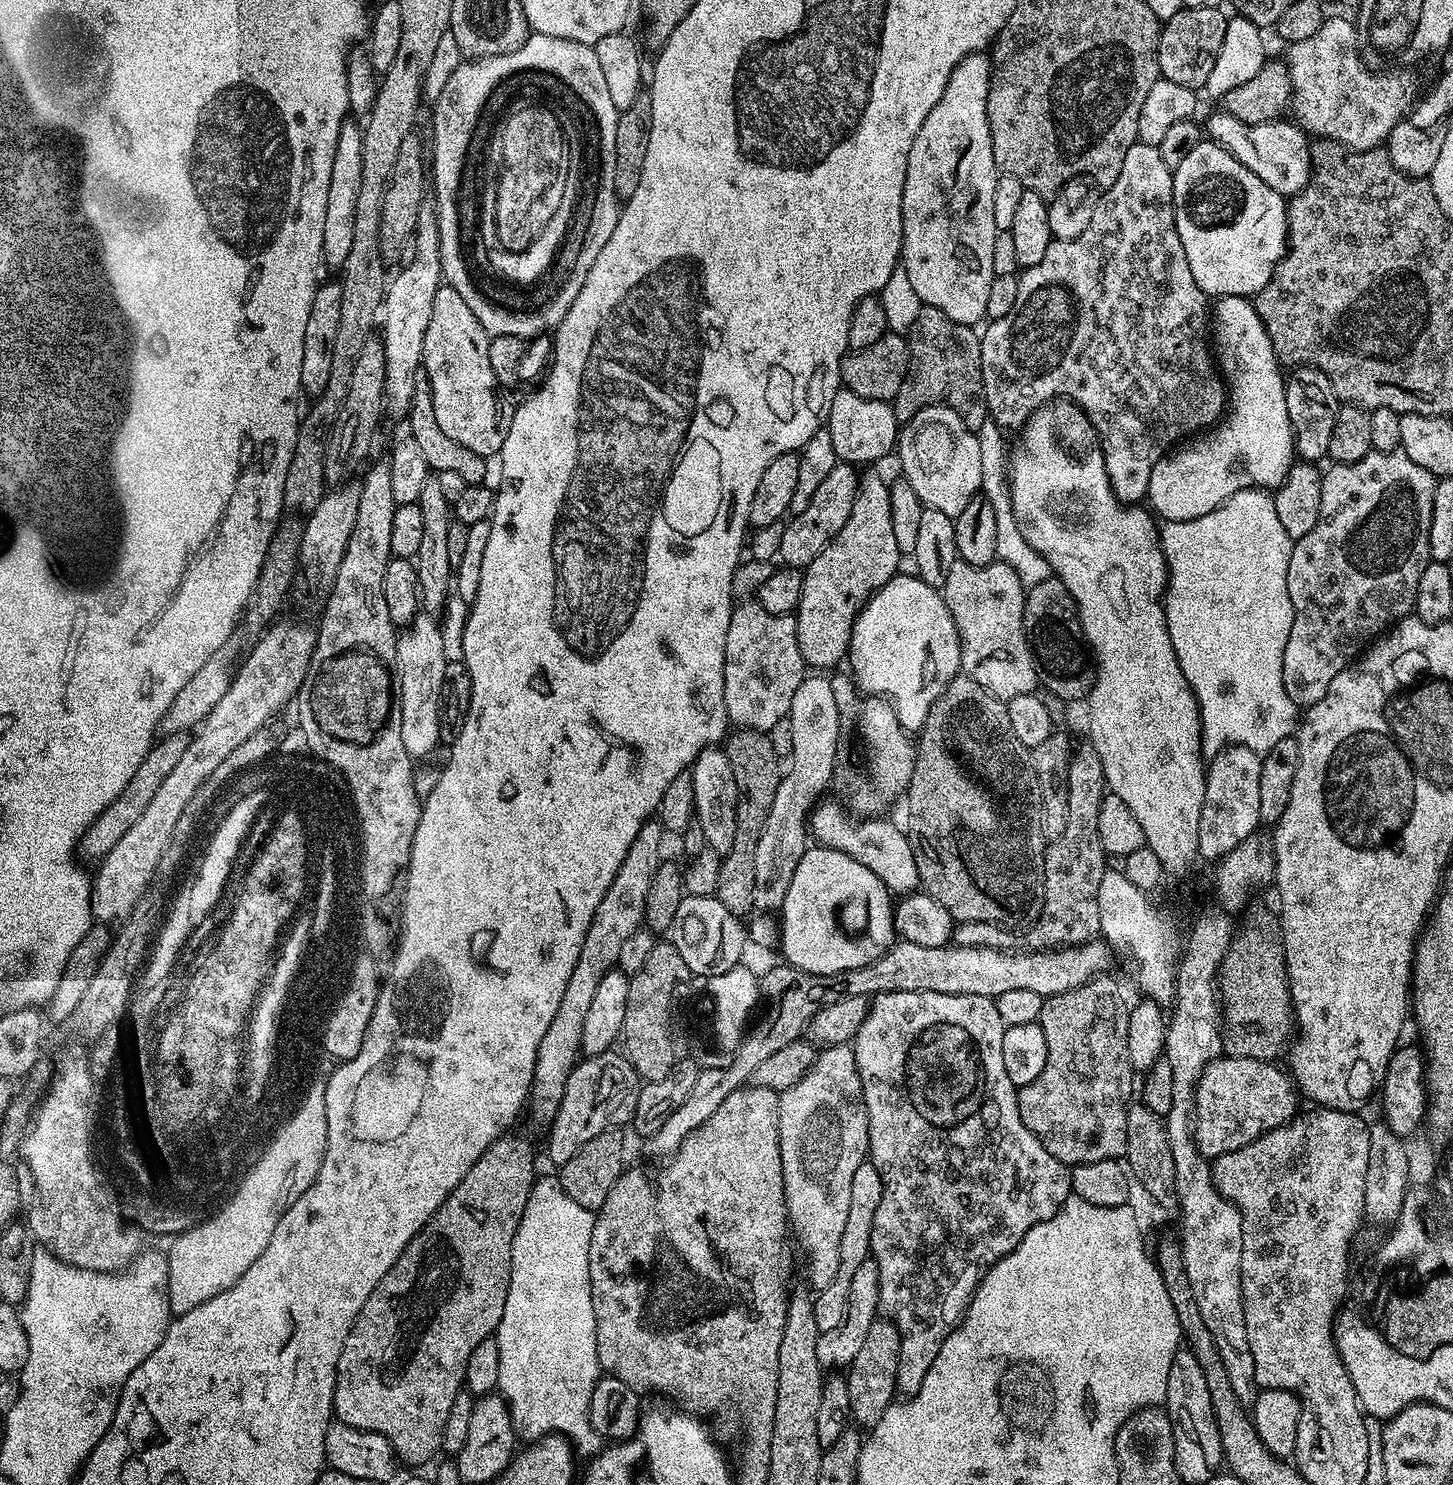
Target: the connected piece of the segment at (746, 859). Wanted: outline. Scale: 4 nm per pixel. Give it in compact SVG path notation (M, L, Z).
M736 728L723 741L722 751L726 758L730 758L730 770L734 770L734 782L738 786L738 823L734 843L728 852L723 853L720 862L715 897L722 902L722 906L726 906L726 910L745 914L748 911L751 913L754 908L754 858L762 847L758 842L762 826L770 814L770 806L774 806L774 794L778 794L782 757L774 752L769 733L755 732L749 728Z

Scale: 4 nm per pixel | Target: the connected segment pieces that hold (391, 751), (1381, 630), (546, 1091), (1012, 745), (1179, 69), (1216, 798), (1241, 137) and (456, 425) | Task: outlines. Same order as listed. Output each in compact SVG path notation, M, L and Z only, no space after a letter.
M302 708L304 716L294 716L295 723L304 735L307 751L325 764L332 765L344 776L352 792L356 816L361 824L370 830L367 844L367 868L365 879L368 879L368 891L376 899L388 900L392 886L408 867L408 855L414 842L414 830L418 830L418 818L422 807L422 799L414 788L414 759L406 752L402 742L402 714L400 708L394 708L388 730L382 734L378 742L372 744L370 750L362 754L362 750L346 750L340 744L332 744L324 740L324 734L316 734L312 722L306 718L306 708Z
M1399 450L1394 452L1368 452L1366 458L1362 458L1353 464L1333 463L1329 472L1323 473L1322 482L1322 506L1318 514L1318 522L1310 534L1306 534L1301 540L1295 541L1290 554L1290 566L1286 570L1286 590L1290 590L1290 602L1294 606L1294 622L1290 626L1290 638L1286 638L1286 650L1282 658L1282 682L1286 686L1286 694L1290 696L1290 702L1294 702L1297 709L1307 710L1313 708L1322 698L1326 698L1326 690L1330 690L1330 682L1344 668L1347 668L1353 660L1357 659L1379 637L1387 633L1389 627L1397 620L1403 620L1416 607L1416 587L1418 578L1422 578L1422 570L1430 562L1430 518L1434 506L1434 490L1437 477L1430 474L1430 470L1422 470L1422 466Z
M649 822L642 826L642 830L638 830L630 850L626 850L626 858L622 858L622 866L618 866L614 874L614 882L610 882L610 890L606 890L602 902L598 902L598 910L594 910L594 918L586 930L578 962L574 962L574 974L570 974L570 982L566 982L566 990L562 993L562 1002L558 1010L554 1010L554 1018L546 1034L542 1034L542 1042L538 1046L534 1078L526 1101L526 1116L528 1112L529 1118L536 1124L551 1126L554 1122L558 1106L562 1106L566 1078L570 1078L581 1055L582 1030L598 982L602 982L602 978L606 978L606 974L617 967L621 947L644 924L646 894L658 866L662 863L660 851L664 848L664 839L666 833L659 823Z
M958 674L946 686L946 690L930 706L930 714L926 714L926 722L921 726L918 739L914 744L916 761L910 774L910 782L906 789L908 796L908 824L906 831L908 841L914 850L914 862L918 866L918 874L923 891L933 896L943 908L949 912L953 921L978 922L979 924L999 924L1001 927L1016 930L1022 926L1031 926L1040 919L1040 911L1044 905L1044 827L1042 826L1042 810L1044 800L1040 797L1040 780L1036 777L1036 768L1032 764L1032 753L1014 734L1007 713L1007 703L992 696L978 682L970 677Z
M1181 6L1174 18L1163 21L1158 38L1158 66L1163 79L1193 90L1203 89L1214 67L1214 58L1218 58L1218 50L1222 50L1222 38L1226 38L1229 17L1222 13L1220 8Z
M1237 744L1225 746L1211 757L1206 768L1202 818L1198 822L1198 846L1200 847L1198 856L1201 861L1218 862L1223 856L1230 854L1230 850L1234 850L1234 846L1238 846L1242 838L1250 838L1250 834L1261 827L1262 821L1258 810L1258 782L1262 779L1261 759L1261 753Z
M1217 110L1206 124L1206 136L1211 143L1221 144L1223 148L1246 170L1258 174L1270 190L1274 190L1279 196L1291 198L1308 185L1312 176L1312 150L1309 137L1303 128L1295 122L1289 122L1281 118L1272 120L1269 124L1247 124L1238 122L1229 112Z
M442 286L436 291L430 326L426 326L422 361L422 371L432 391L434 418L438 418L438 430L442 430L446 438L454 438L454 442L466 446L466 450L474 450L474 454L485 458L495 457L502 450L509 421L507 415L500 416L500 396L496 393L498 385L490 366L489 339L458 290Z

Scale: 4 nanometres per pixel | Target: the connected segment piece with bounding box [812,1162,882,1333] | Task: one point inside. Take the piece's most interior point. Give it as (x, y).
(829, 1305)

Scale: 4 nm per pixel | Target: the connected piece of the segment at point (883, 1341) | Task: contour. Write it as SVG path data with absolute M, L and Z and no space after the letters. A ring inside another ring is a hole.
M878 1318L872 1323L870 1330L866 1330L866 1339L862 1341L858 1354L854 1354L851 1364L846 1369L846 1379L850 1390L848 1410L851 1419L861 1429L871 1430L881 1420L882 1414L886 1414L886 1410L894 1403L895 1396L892 1395L897 1395L898 1392L896 1375L899 1361L900 1335L898 1330L892 1324L891 1319Z

